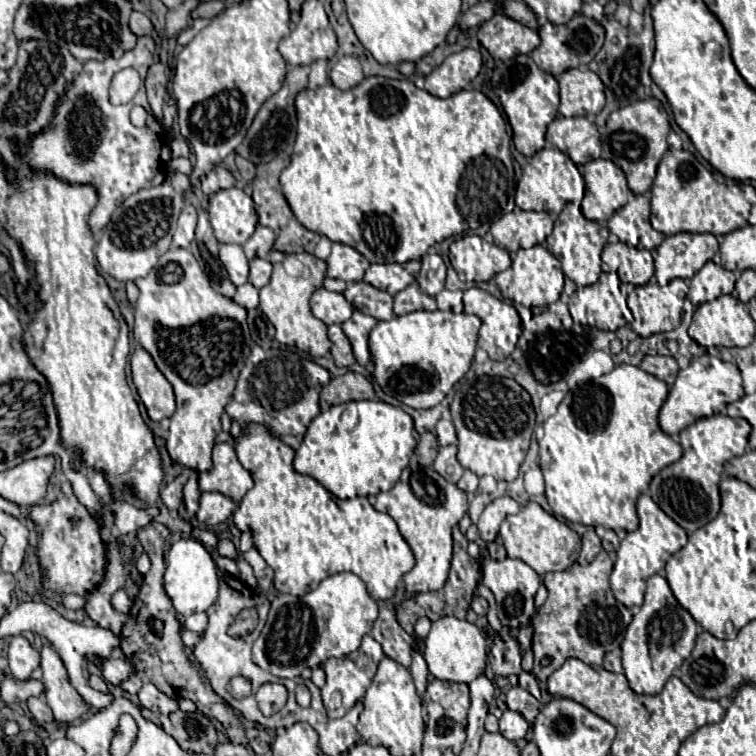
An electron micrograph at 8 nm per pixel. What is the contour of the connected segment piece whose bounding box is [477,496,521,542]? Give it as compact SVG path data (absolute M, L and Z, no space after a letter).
M501 496L501 498L495 498L481 514L477 526L479 526L479 536L485 540L485 542L493 542L499 534L499 526L501 522L505 520L505 516L509 514L517 514L519 512L519 504L509 498L509 496Z

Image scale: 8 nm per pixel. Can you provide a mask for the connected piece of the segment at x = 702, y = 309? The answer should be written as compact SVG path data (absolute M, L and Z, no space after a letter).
M719 296L713 302L705 302L695 312L695 324L701 328L707 340L711 340L715 346L749 346L755 338L755 322L747 310L747 306L737 300L735 296Z

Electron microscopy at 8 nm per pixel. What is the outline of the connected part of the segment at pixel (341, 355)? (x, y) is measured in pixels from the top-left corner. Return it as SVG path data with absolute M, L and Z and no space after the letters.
M329 326L329 340L333 342L331 346L331 356L335 360L335 364L341 368L349 368L355 364L355 356L353 356L353 350L351 350L351 344L345 336L345 332L341 330L341 326Z

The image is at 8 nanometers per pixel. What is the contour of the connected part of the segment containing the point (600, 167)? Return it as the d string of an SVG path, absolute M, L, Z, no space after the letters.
M589 160L583 166L585 198L581 212L587 220L607 222L617 208L634 196L627 185L625 174L611 160Z

